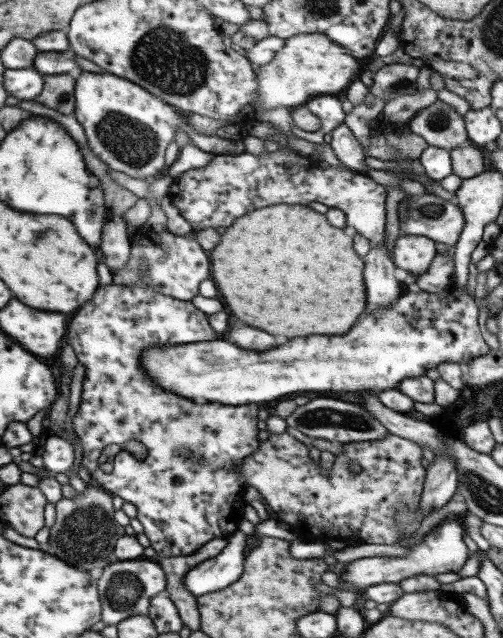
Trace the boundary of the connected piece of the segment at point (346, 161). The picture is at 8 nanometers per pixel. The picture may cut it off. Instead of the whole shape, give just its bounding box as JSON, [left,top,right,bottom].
[328,122,367,173]

